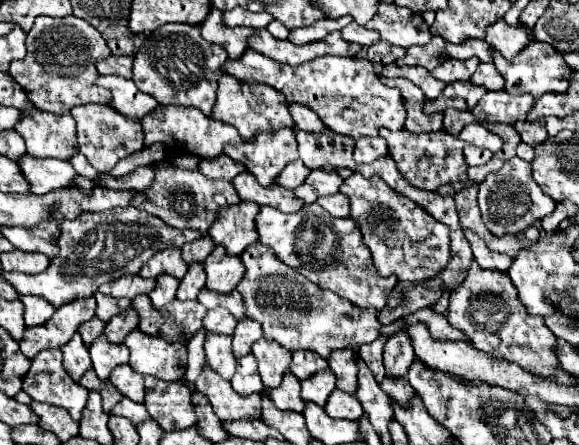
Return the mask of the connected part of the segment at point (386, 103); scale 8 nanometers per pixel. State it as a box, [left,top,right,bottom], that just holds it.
[221,49,405,139]

